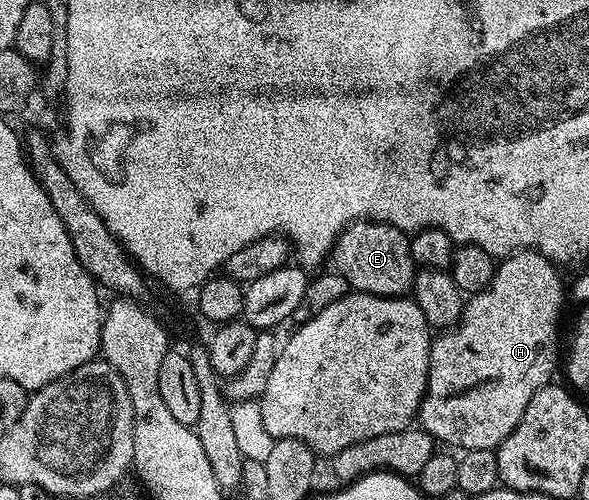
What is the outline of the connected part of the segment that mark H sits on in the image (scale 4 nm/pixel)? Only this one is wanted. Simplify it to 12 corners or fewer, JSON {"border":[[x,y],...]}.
{"border":[[510,253],[432,338],[419,425],[496,449],[554,380],[556,264]]}

